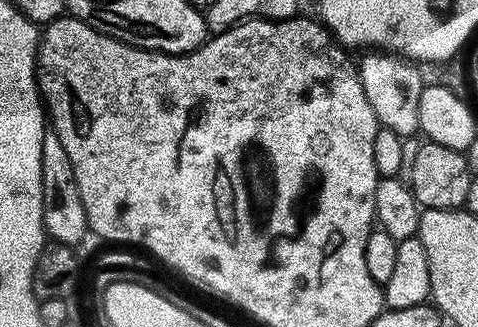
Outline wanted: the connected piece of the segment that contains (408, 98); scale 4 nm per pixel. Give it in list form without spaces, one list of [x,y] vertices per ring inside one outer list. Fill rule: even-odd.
[[[366,53],[357,64],[358,76],[364,85],[368,105],[376,113],[379,127],[392,129],[403,137],[417,136],[420,125],[420,93],[424,86],[423,68],[417,62],[401,58],[393,53]]]

